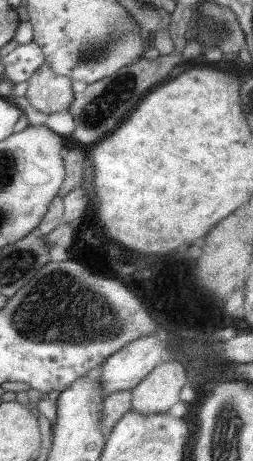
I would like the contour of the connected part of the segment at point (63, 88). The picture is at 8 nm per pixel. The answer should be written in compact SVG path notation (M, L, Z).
M45 62L32 73L27 80L26 98L36 110L46 115L54 112L69 112L69 106L74 100L72 79L56 74Z

